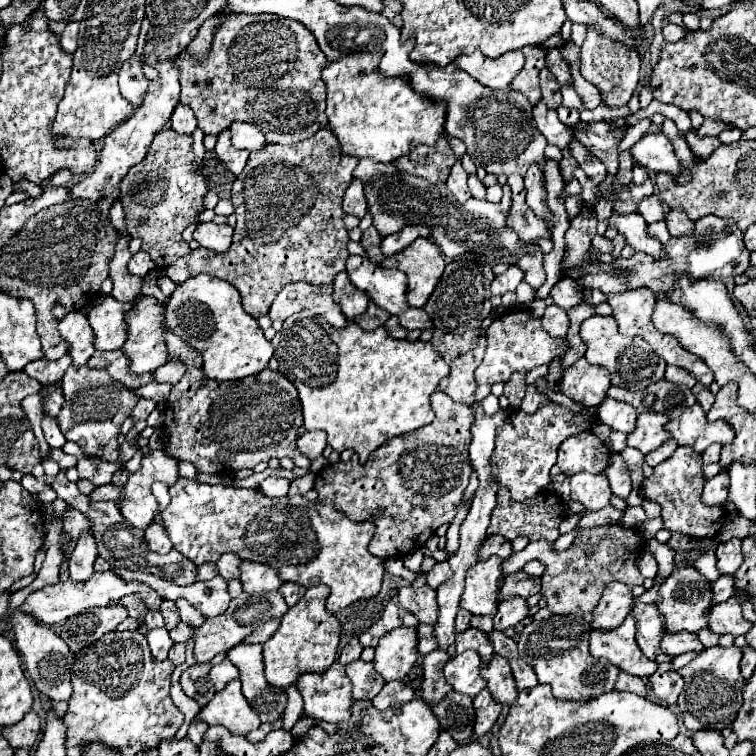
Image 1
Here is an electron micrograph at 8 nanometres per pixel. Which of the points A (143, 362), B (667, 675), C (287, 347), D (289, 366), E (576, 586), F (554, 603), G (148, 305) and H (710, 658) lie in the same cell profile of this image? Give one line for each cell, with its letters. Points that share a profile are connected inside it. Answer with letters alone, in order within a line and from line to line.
A G
B
C D
E F
H

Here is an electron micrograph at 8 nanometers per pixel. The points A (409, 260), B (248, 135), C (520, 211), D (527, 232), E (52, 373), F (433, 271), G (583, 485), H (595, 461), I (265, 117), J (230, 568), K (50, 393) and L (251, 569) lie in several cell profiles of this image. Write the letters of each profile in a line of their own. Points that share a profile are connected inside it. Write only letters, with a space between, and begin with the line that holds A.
A F
B
C D
E
G
H
I
J
K
L

